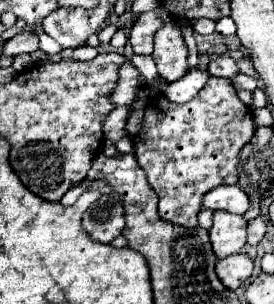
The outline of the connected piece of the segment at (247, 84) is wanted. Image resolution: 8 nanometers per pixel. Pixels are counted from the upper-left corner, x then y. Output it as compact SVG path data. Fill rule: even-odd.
M242 73L237 74L232 82L235 88L244 88L251 92L255 91L258 87L257 81L253 77L249 77Z

